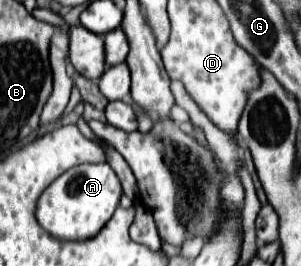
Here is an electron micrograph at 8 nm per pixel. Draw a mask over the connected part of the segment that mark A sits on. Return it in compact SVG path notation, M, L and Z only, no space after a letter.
M84 163L60 175L38 199L36 221L44 231L58 239L94 237L116 211L122 197L122 187L108 163Z

